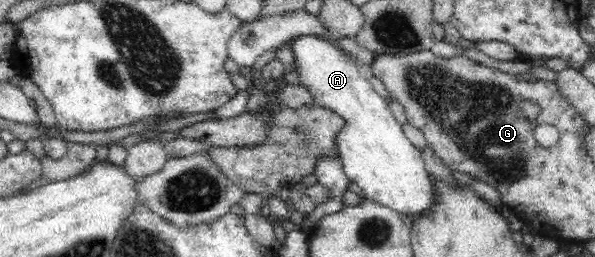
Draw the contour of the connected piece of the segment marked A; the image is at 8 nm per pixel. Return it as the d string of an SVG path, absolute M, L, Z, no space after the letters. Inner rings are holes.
M300 35L287 45L293 55L293 70L298 73L300 86L313 96L313 106L331 111L344 120L342 130L335 136L337 144L336 158L351 183L356 183L363 191L365 198L391 208L393 211L411 213L414 216L432 208L435 203L434 186L430 174L424 169L424 162L414 145L405 137L402 126L393 119L389 106L377 95L372 84L360 75L355 60L334 42L314 35Z

